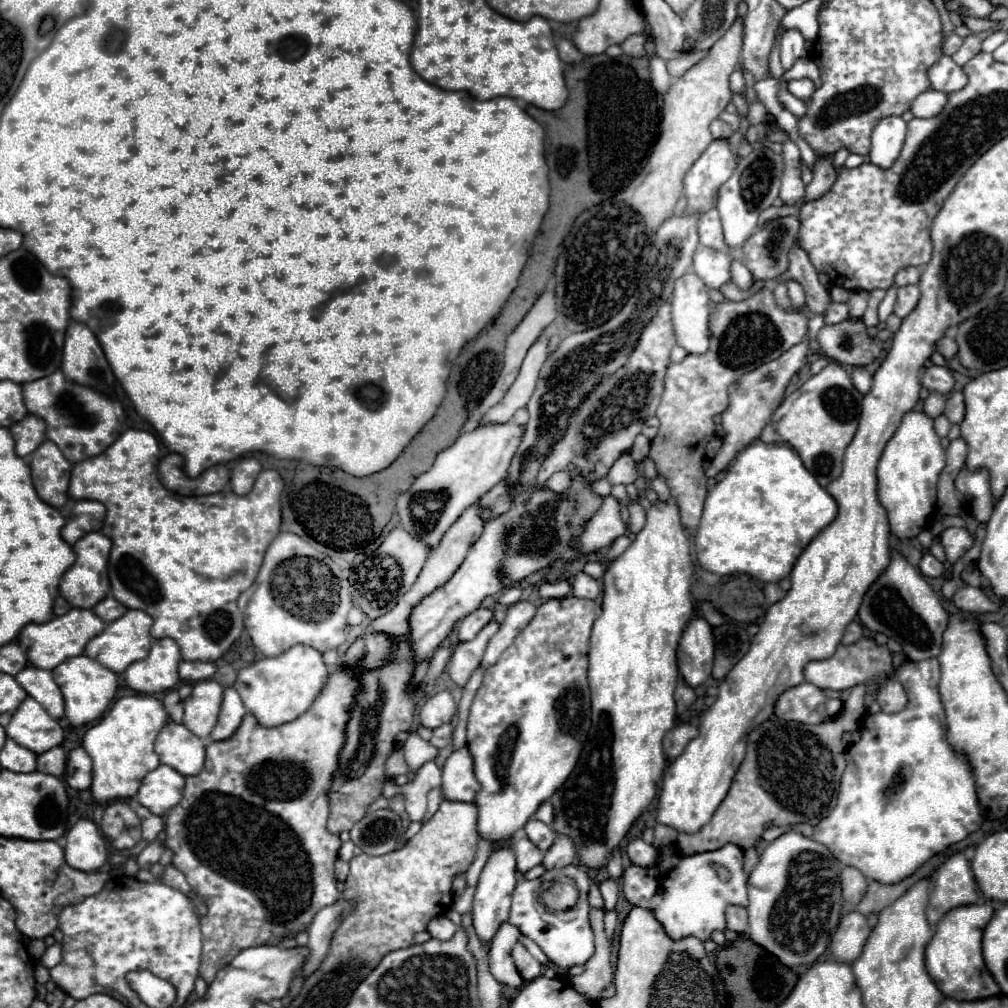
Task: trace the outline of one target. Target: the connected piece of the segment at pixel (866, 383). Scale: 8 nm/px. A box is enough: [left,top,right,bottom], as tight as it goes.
[852,369,872,393]

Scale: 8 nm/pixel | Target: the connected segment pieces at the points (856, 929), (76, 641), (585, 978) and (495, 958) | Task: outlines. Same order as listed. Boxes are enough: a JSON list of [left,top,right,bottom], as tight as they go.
[[830,911,872,963],[18,607,106,669],[570,909,614,1001],[488,921,524,989]]

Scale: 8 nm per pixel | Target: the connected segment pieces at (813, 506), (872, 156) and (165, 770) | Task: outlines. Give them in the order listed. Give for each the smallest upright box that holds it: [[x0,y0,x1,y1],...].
[[696,441,836,583],[868,117,906,169],[136,765,184,815]]

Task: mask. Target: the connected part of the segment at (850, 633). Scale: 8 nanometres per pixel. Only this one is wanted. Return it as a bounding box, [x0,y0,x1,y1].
[842,621,864,645]

